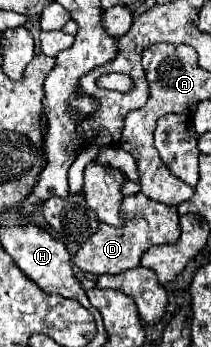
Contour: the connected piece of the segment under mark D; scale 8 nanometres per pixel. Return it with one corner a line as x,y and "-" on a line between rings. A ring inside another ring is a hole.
138,192
132,196
124,196
120,202
120,216
124,220
122,228
112,228
100,224
100,228
80,246
80,250
74,256
74,264
90,274
90,276
100,276
100,274
120,274
124,270
136,268
140,262
140,256
144,250
156,244
170,244
172,240
178,240
180,228
178,228
178,212
176,206
160,204
148,198
146,194

